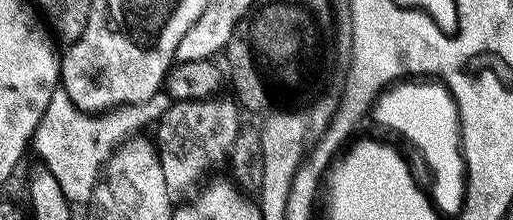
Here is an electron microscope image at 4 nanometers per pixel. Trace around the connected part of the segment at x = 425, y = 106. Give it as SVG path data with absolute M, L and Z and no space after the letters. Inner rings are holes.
M429 73L428 75L416 75L409 82L410 84L398 84L394 92L402 101L399 104L390 104L387 108L379 107L378 116L382 120L390 120L390 124L406 140L411 140L416 147L422 151L422 156L426 159L428 167L434 171L434 192L438 196L458 196L465 198L469 193L472 182L469 173L470 167L466 160L467 148L462 143L462 128L464 117L460 109L460 102L453 98L447 89L447 83L439 73Z

